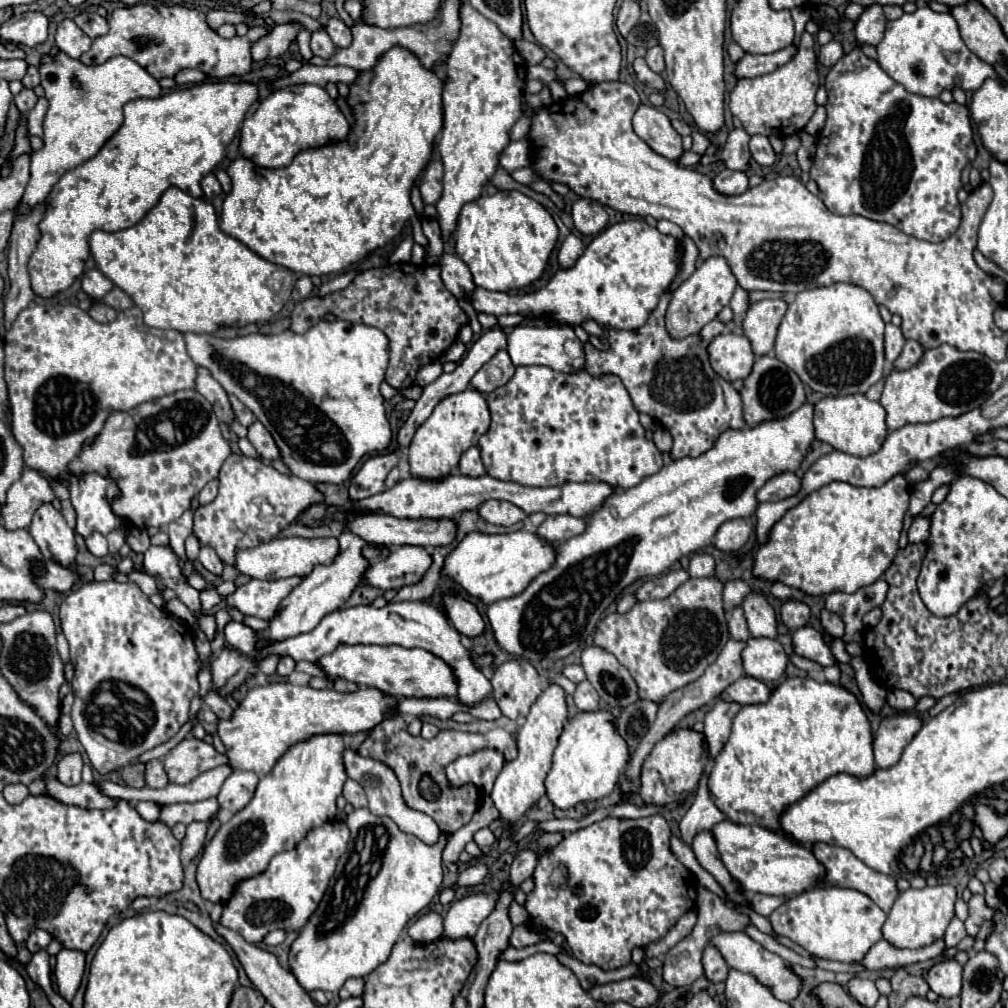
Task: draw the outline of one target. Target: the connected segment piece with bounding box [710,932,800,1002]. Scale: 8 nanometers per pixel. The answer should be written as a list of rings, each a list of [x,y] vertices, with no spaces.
[[[732,932],[732,934],[718,934],[710,940],[712,946],[716,946],[722,954],[722,958],[726,960],[728,968],[734,968],[734,970],[740,970],[740,972],[748,972],[752,976],[756,976],[762,984],[766,984],[776,998],[780,1000],[786,1000],[786,1002],[792,1002],[798,994],[798,988],[800,988],[800,978],[788,968],[788,964],[778,956],[778,954],[772,954],[768,952],[762,944],[758,944],[756,940],[752,940],[748,934],[744,932]]]

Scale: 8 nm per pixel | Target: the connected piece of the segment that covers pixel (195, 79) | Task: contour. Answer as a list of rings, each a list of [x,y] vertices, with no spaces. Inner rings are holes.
[[[184,68],[184,70],[180,70],[176,76],[174,76],[174,80],[182,86],[182,84],[198,84],[198,82],[202,82],[206,76],[200,72],[200,70],[190,70],[190,68]]]

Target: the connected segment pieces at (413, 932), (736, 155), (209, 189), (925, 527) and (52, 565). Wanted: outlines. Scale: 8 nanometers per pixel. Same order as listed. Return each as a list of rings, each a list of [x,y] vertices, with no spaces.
[[[428,912],[420,916],[410,928],[408,936],[414,938],[418,944],[426,944],[432,940],[438,940],[442,936],[442,914],[438,912]]]
[[[734,128],[728,136],[728,142],[722,154],[714,156],[714,160],[722,160],[730,170],[748,170],[750,168],[750,150],[748,150],[750,136],[744,128]]]
[[[208,174],[204,180],[202,180],[202,190],[204,190],[204,196],[210,200],[214,196],[220,196],[222,194],[222,188],[220,188],[220,182],[216,180],[214,174]]]
[[[914,518],[910,530],[908,530],[908,542],[926,542],[930,536],[930,520],[928,518]]]
[[[44,562],[46,564],[46,574],[38,578],[38,584],[44,590],[56,590],[56,592],[66,592],[78,582],[78,572],[74,568],[62,568],[56,562]]]

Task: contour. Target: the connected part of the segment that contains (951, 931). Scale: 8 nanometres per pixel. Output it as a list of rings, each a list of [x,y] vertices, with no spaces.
[[[952,918],[952,922],[950,922],[948,928],[946,928],[946,934],[944,934],[944,944],[946,944],[946,948],[958,946],[958,942],[960,942],[964,936],[966,936],[964,922],[958,920],[958,918]]]

